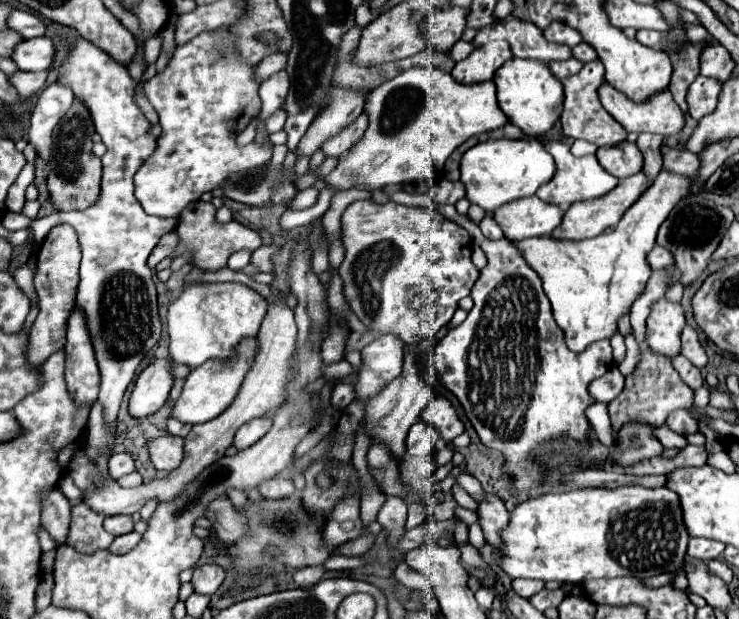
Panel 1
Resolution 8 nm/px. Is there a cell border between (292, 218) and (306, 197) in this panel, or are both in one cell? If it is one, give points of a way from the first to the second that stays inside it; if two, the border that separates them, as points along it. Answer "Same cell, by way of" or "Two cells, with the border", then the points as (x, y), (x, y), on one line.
Two cells, with the border (288, 207), (292, 209), (307, 209), (308, 207), (311, 207), (312, 205), (314, 205), (314, 203), (316, 203), (317, 198), (319, 197), (319, 191)

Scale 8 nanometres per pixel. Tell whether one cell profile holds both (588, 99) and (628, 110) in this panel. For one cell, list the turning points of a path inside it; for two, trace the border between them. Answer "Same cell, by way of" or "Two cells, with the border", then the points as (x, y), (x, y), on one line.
Two cells, with the border (607, 82), (599, 88), (601, 104), (622, 125), (627, 134)

